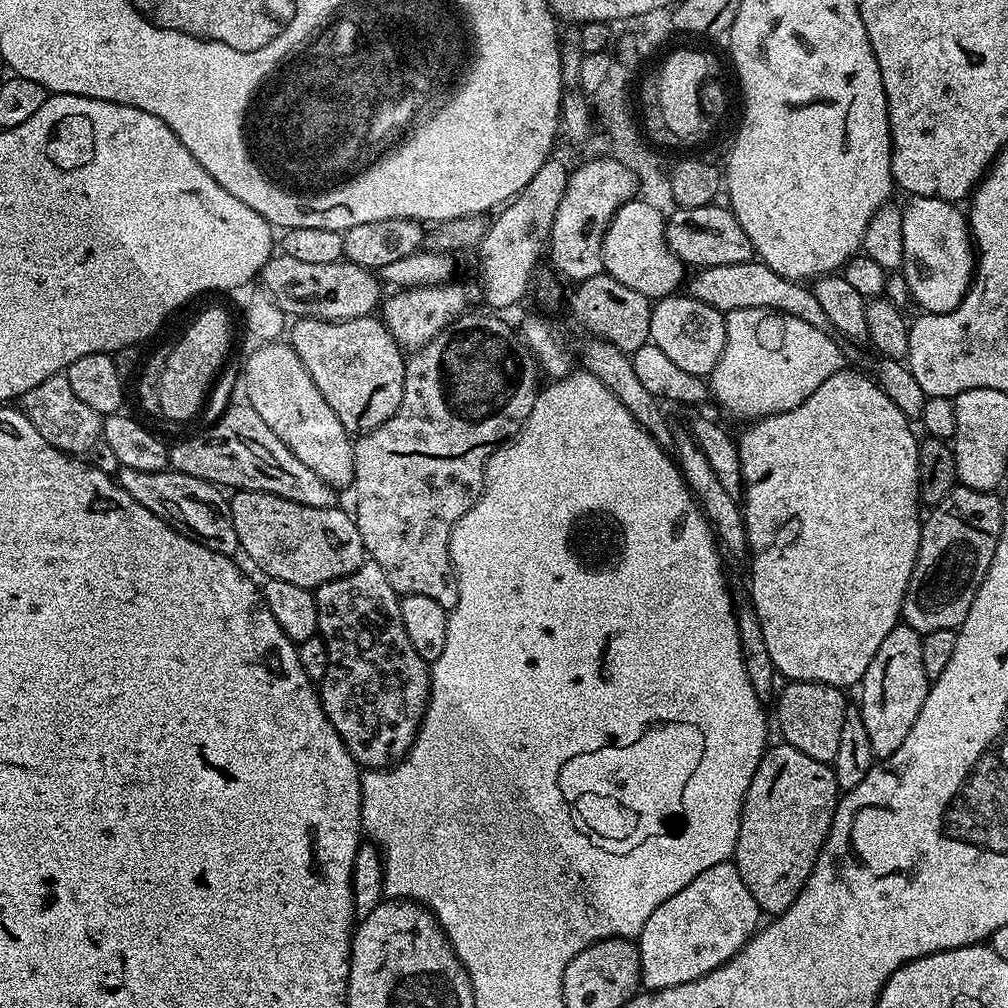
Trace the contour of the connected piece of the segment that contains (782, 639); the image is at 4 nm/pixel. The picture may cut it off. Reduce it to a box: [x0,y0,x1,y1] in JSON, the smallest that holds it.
[738,370,922,690]

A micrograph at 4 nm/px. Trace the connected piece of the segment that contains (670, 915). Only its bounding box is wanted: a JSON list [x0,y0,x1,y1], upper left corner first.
[638,863,762,992]

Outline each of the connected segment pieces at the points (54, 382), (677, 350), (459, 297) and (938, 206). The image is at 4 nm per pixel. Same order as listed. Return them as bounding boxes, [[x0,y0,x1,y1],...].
[[18,374,102,454],[650,294,725,378],[382,283,469,350],[902,196,974,312]]

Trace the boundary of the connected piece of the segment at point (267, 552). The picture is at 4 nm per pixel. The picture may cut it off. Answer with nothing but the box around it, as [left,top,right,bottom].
[228,491,366,589]

